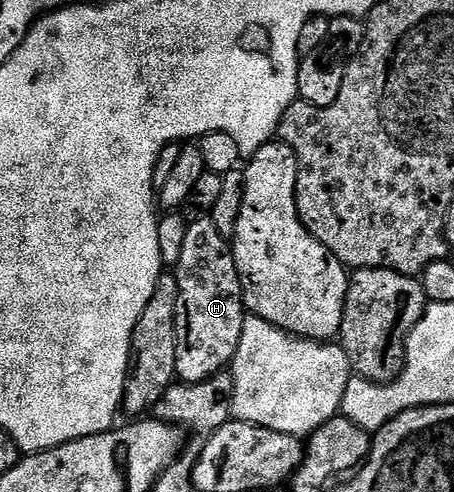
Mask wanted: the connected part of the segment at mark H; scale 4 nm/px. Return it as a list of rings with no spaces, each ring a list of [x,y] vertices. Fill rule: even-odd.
[[[211,216],[193,220],[186,231],[182,259],[174,267],[178,283],[178,363],[176,376],[185,385],[202,383],[231,366],[242,339],[244,292],[229,238],[214,227]]]

